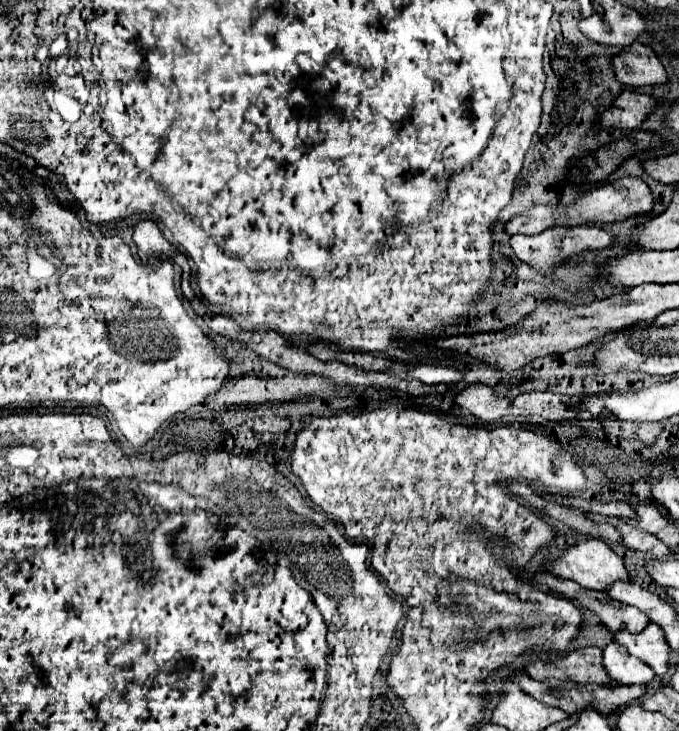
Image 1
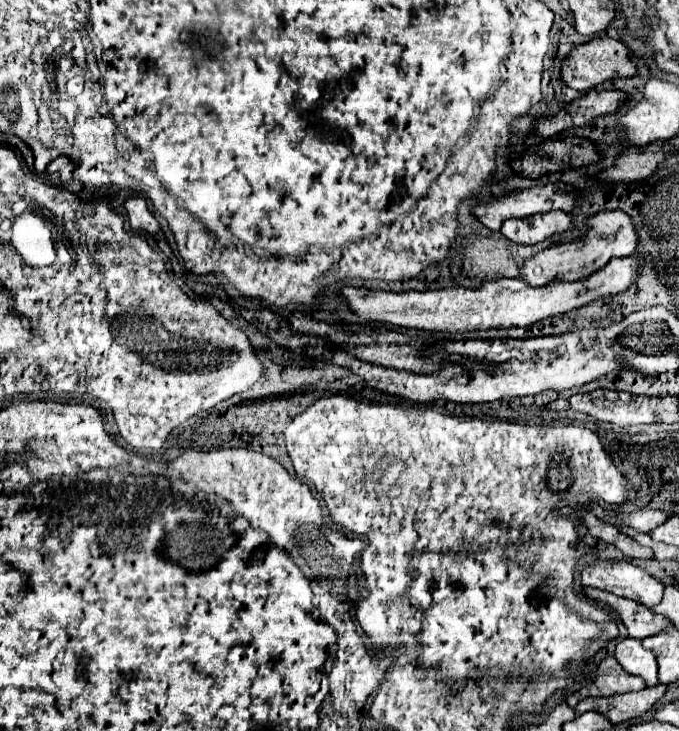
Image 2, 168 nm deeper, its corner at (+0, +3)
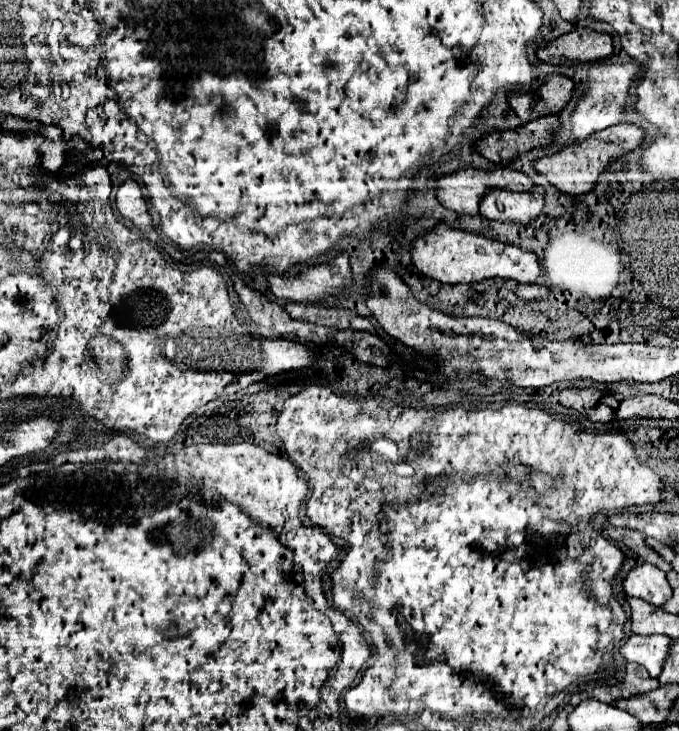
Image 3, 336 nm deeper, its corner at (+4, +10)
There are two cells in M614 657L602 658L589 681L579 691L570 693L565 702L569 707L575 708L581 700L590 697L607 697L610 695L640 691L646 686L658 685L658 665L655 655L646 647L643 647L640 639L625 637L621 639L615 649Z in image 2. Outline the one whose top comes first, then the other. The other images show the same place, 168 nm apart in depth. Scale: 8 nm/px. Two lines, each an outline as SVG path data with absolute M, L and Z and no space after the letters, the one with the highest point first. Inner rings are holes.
M625 637L615 649L615 659L630 675L636 675L646 686L658 685L658 665L655 655L643 647L640 639Z
M615 656L605 657L598 662L595 672L590 675L586 685L579 691L570 693L565 698L565 702L569 707L575 708L581 700L590 696L607 697L640 691L645 687L645 682L642 679L636 675L630 675L621 668Z

